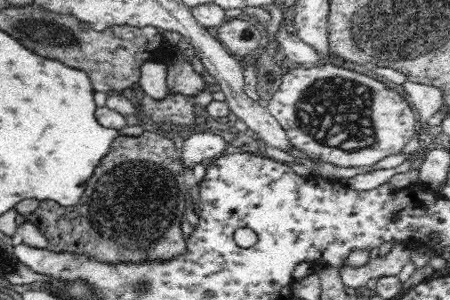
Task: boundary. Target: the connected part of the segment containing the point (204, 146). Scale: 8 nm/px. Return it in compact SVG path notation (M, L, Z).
M213 133L190 134L183 142L180 158L185 170L193 172L199 163L213 161L230 150L229 145L219 135Z

